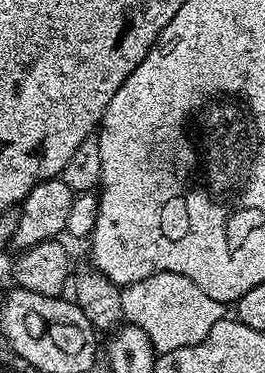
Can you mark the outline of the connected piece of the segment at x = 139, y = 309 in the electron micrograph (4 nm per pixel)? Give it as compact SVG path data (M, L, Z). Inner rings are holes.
M157 272L135 284L122 288L122 314L127 325L144 330L158 354L180 350L180 346L196 346L227 315L227 305L208 298L192 278L171 272Z

